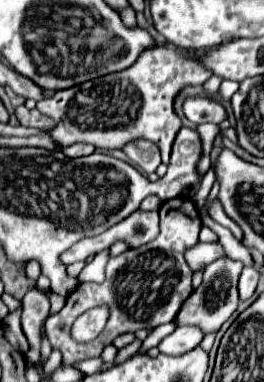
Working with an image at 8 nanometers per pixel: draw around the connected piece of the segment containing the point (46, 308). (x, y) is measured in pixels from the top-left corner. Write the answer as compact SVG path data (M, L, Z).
M29 290L23 296L23 312L21 312L21 326L23 334L27 336L31 350L27 352L27 362L35 364L39 360L39 344L41 344L41 326L50 313L50 302L45 292Z

